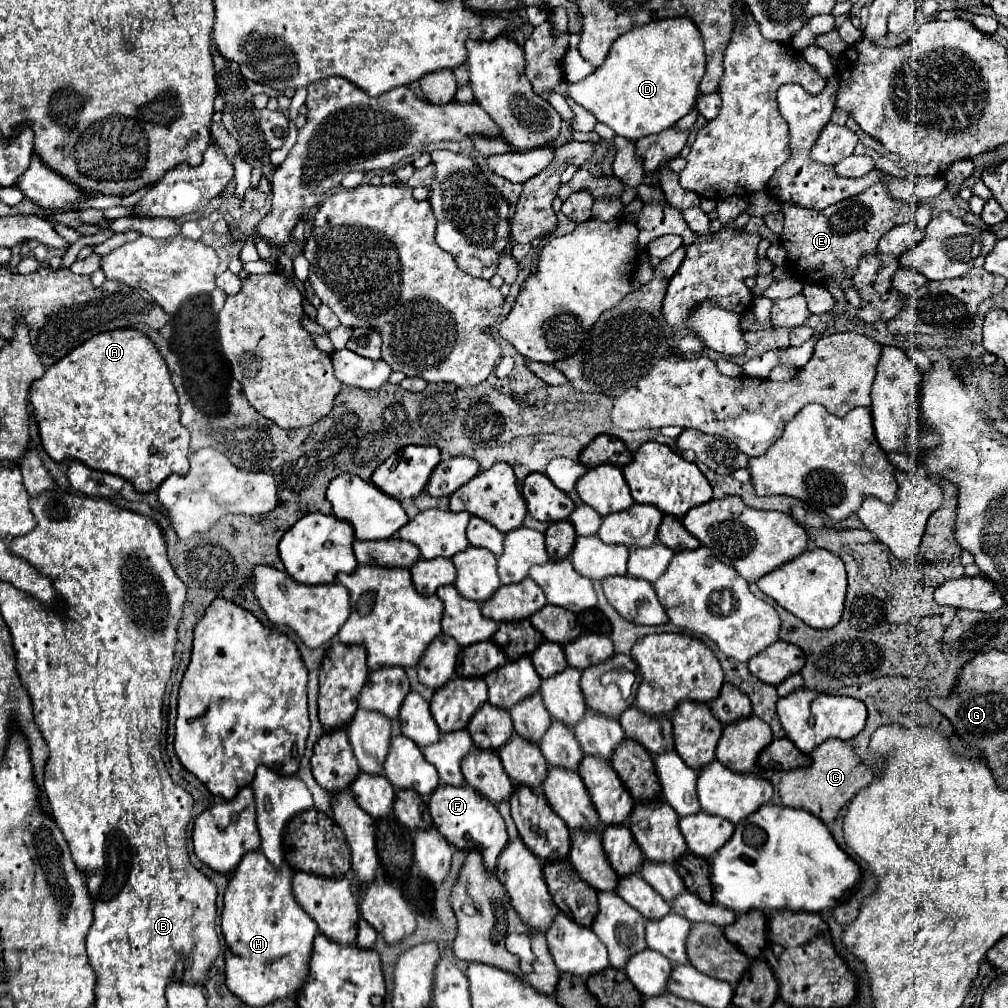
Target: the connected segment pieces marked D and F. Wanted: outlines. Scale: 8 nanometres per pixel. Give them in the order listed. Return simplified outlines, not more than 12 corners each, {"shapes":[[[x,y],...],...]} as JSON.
{"shapes":[[[698,28],[622,34],[568,96],[640,140],[696,106]],[[440,784],[428,810],[458,848],[492,872],[508,844],[496,806],[472,786]]]}

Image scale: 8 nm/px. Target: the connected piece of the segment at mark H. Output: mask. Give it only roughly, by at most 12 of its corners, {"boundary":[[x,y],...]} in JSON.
{"boundary":[[246,852],[224,894],[226,986],[296,996],[318,924],[292,868]]}

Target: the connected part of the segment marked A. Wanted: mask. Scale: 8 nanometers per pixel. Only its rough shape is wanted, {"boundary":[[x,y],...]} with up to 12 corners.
{"boundary":[[118,328],[30,388],[56,462],[156,490],[190,432],[156,346]]}

